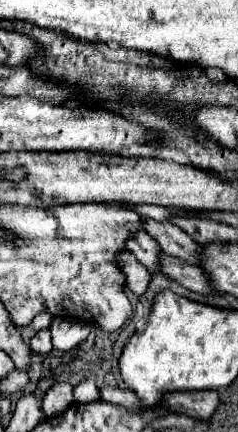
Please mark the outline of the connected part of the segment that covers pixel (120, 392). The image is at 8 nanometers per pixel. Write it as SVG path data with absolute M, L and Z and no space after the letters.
M103 387L101 389L101 399L109 401L109 403L123 405L127 409L143 409L139 399L135 397L135 393L131 393L129 389L121 389L121 387Z

